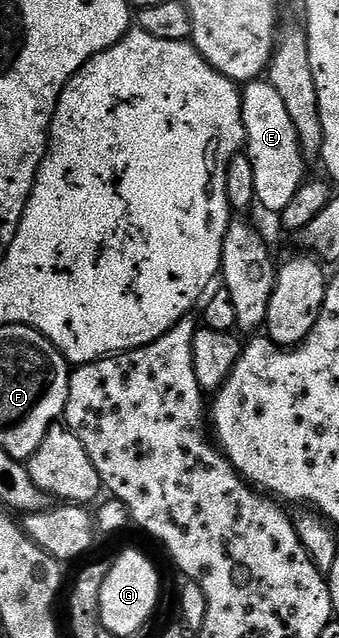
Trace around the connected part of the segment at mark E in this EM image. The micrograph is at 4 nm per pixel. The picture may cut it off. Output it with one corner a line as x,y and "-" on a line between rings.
267,82
245,83
240,105
243,110
244,148
254,166
254,190
259,207
278,214
290,203
290,198
298,194
300,185
306,180
306,161
300,150
294,122
290,122
290,114
286,114
286,106
278,90

